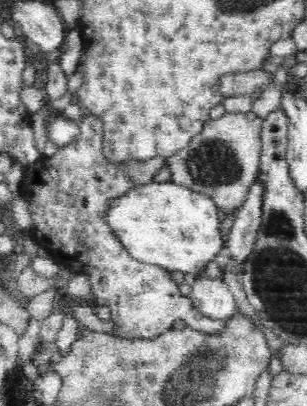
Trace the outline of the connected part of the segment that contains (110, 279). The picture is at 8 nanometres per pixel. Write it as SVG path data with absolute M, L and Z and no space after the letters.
M85 111L80 118L80 134L76 142L68 144L50 156L42 156L23 168L20 194L26 202L26 210L30 216L30 234L39 248L49 252L49 257L56 263L62 260L62 268L66 266L70 272L82 272L90 282L90 298L86 301L96 310L108 308L110 324L113 330L108 332L116 339L132 341L134 339L153 340L163 334L176 320L183 320L192 329L220 330L223 322L214 321L196 311L189 296L182 296L178 282L166 268L156 264L141 262L134 258L124 247L122 239L108 221L108 212L112 210L112 202L118 201L124 194L131 193L140 185L122 166L111 163L103 154L104 118L99 114Z

